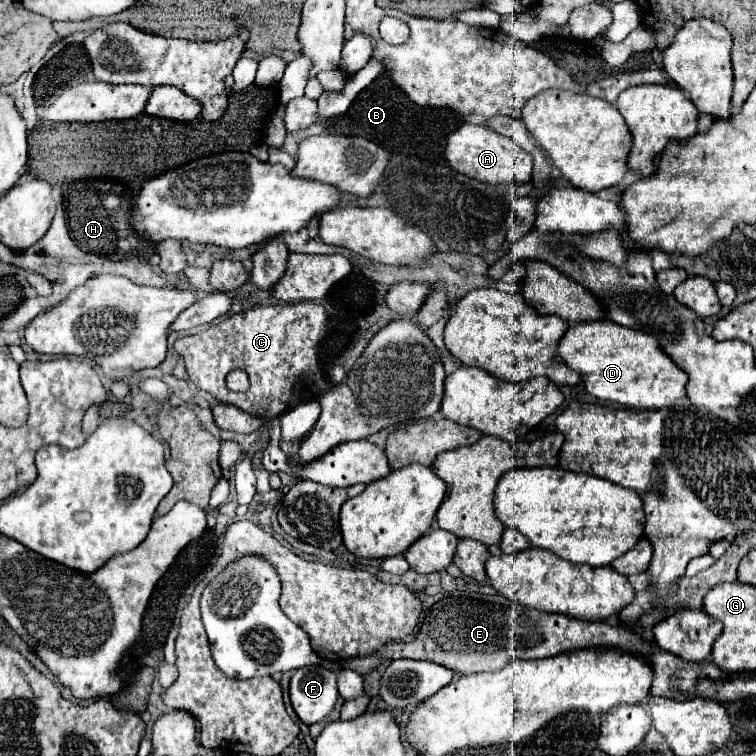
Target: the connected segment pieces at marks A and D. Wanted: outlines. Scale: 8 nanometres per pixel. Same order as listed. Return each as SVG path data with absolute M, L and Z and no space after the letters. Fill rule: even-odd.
M462 124L448 136L444 156L450 166L468 178L488 184L528 184L532 178L532 156L508 136L496 134L486 126Z
M612 320L578 322L566 330L558 344L558 356L580 374L588 394L636 410L658 410L686 396L688 374L680 370L658 346L652 334L620 326Z

